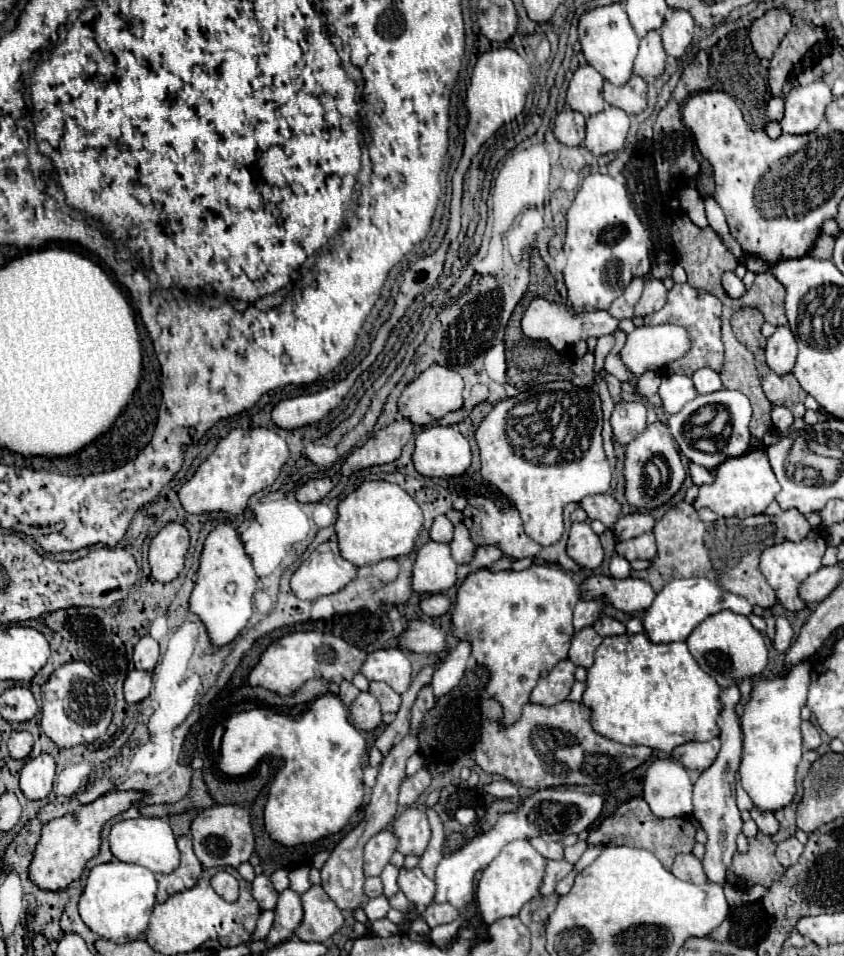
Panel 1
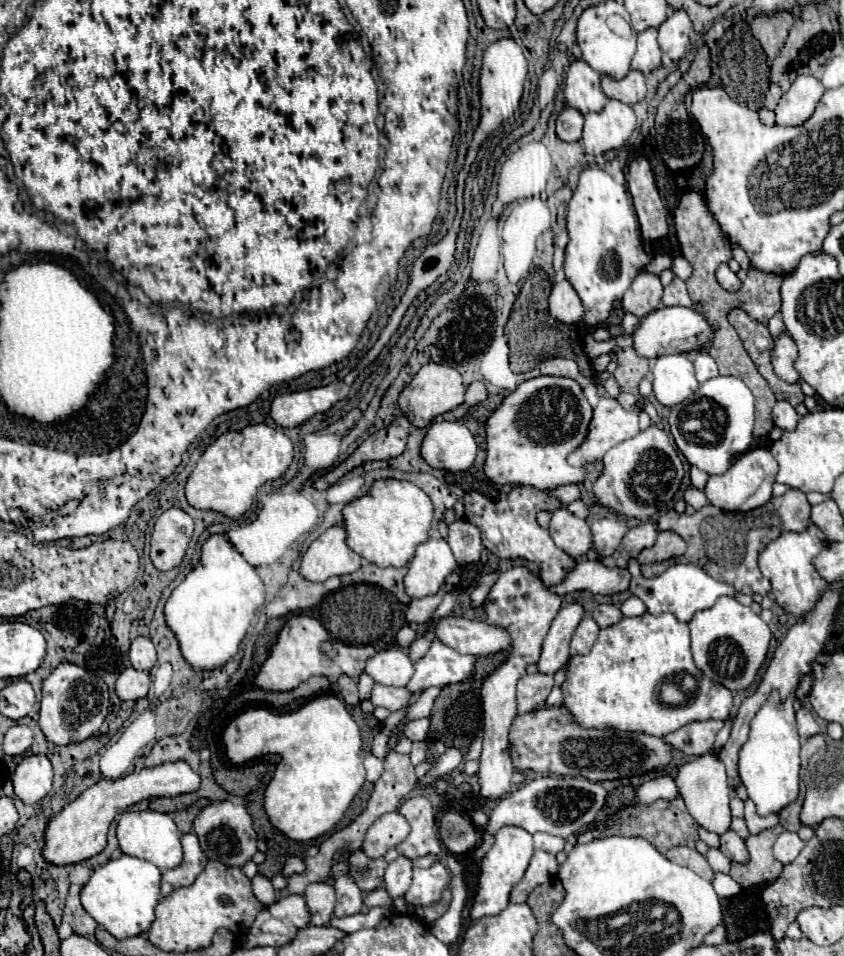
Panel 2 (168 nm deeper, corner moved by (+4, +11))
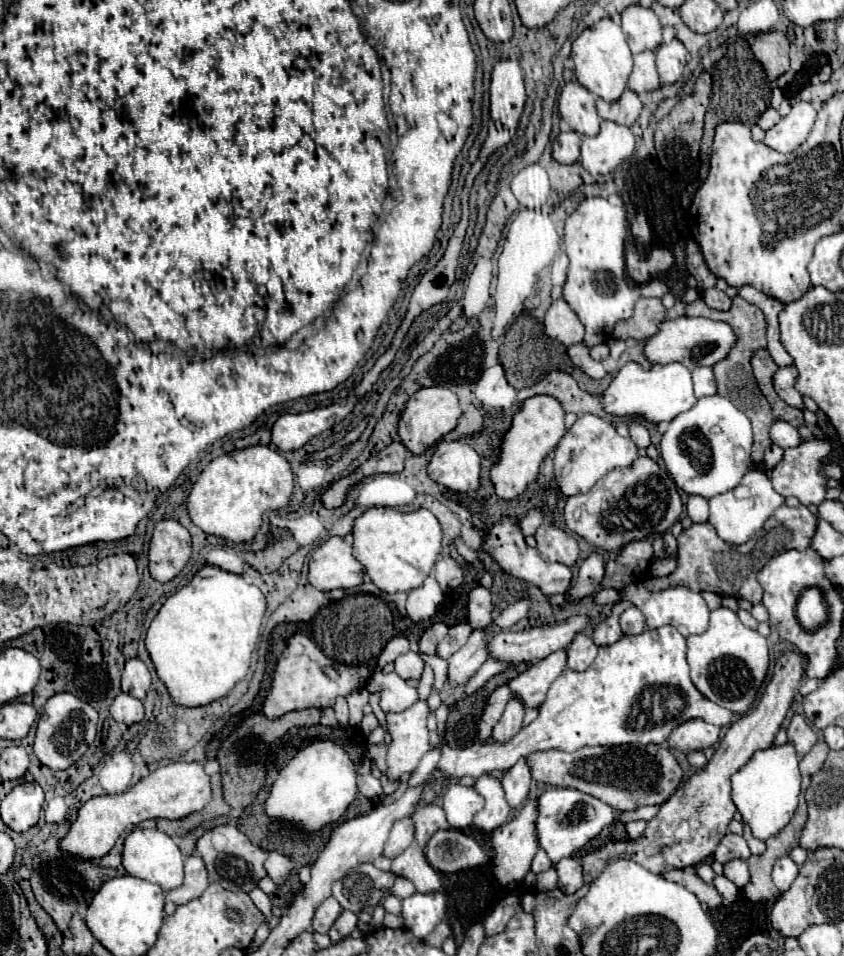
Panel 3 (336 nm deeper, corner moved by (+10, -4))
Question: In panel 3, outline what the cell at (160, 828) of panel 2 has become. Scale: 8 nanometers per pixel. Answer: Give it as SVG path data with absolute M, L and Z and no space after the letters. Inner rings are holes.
M133 828L133 832L129 832L123 842L123 868L127 870L127 874L149 880L149 882L161 886L163 892L173 890L183 882L183 860L185 860L185 856L181 854L181 850L173 842L173 838L157 828L155 830Z

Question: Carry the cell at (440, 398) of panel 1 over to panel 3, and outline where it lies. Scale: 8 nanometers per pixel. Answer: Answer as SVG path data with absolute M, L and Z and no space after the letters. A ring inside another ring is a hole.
M443 386L421 388L409 398L405 412L401 414L401 420L399 420L401 442L413 454L423 454L429 446L433 446L437 440L441 440L443 434L451 432L457 426L459 416L461 416L461 406L459 406L455 392L451 392L449 388L443 388Z

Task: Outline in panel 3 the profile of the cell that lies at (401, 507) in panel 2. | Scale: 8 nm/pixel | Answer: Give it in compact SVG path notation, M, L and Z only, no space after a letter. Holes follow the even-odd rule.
M369 508L353 522L353 556L363 564L367 576L381 592L409 592L413 588L419 588L423 580L429 576L435 560L441 556L441 526L437 518L425 510L411 510L401 512L397 508Z

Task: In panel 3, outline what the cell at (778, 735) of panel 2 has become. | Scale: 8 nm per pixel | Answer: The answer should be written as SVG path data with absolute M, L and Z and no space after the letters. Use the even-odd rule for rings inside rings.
M771 744L765 750L757 750L751 760L731 776L733 802L741 812L743 820L751 826L755 838L767 840L775 836L781 828L789 824L791 816L795 814L797 798L801 792L801 776L797 764L799 760L793 744Z

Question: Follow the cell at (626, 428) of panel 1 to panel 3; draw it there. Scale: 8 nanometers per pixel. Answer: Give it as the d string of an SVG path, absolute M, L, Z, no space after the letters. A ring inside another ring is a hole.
M583 414L567 430L567 434L561 438L561 442L555 450L555 458L553 458L555 482L565 496L589 492L601 476L605 476L607 472L611 472L615 468L625 468L625 466L633 464L633 460L637 456L639 456L639 452L637 452L637 446L633 444L633 440L619 436L611 422L607 422L599 416L593 416L593 414Z

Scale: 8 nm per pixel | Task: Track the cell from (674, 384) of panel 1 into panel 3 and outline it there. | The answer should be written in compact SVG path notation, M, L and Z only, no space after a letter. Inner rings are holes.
M629 362L621 368L623 380L621 380L621 410L617 410L617 376L609 384L609 388L603 392L601 404L605 412L613 416L643 416L649 422L671 422L681 412L687 412L695 402L693 384L691 384L691 372L683 364L665 364L665 366L653 366L651 370L643 370L639 364Z

